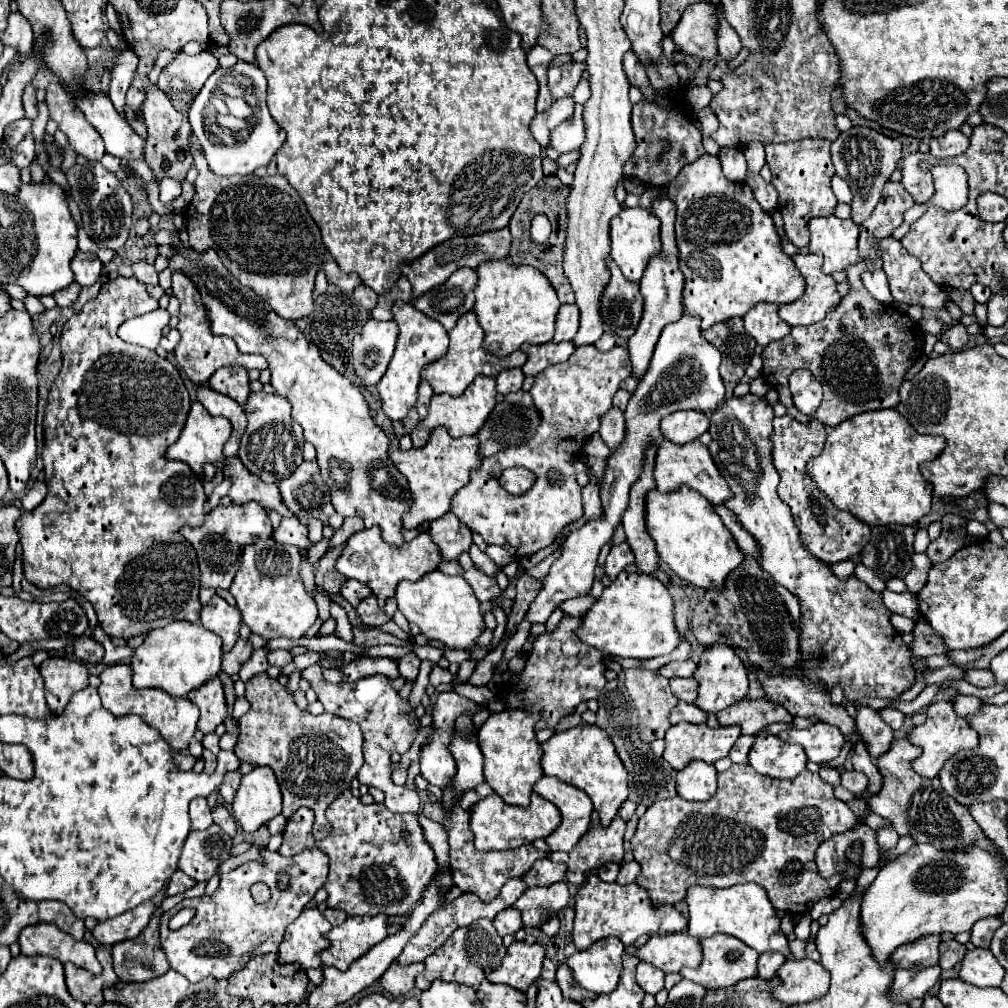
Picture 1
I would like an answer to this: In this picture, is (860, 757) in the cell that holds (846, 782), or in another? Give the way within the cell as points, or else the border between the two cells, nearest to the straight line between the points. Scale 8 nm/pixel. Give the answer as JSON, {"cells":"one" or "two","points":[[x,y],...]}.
{"cells":"two","points":[[852,769],[855,769],[857,772],[863,773],[865,776],[867,776],[868,788],[866,794]]}

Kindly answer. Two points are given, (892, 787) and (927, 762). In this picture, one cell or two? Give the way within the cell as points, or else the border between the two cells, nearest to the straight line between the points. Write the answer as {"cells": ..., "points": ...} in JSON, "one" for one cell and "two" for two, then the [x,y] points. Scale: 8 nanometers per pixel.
{"cells":"two","points":[[908,737],[915,746],[919,746],[922,750],[921,755],[915,761],[912,761],[912,767],[915,769],[915,772],[927,778],[938,777]]}

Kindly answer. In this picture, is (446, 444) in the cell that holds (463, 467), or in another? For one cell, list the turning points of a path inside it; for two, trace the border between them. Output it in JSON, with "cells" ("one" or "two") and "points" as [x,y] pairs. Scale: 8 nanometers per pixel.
{"cells":"one","points":[[451,455]]}

